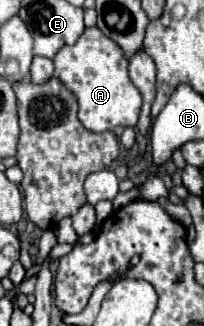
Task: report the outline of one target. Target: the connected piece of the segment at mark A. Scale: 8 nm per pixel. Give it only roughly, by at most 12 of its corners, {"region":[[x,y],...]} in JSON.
{"region":[[98,27],[54,57],[88,131],[136,127],[142,95]]}

